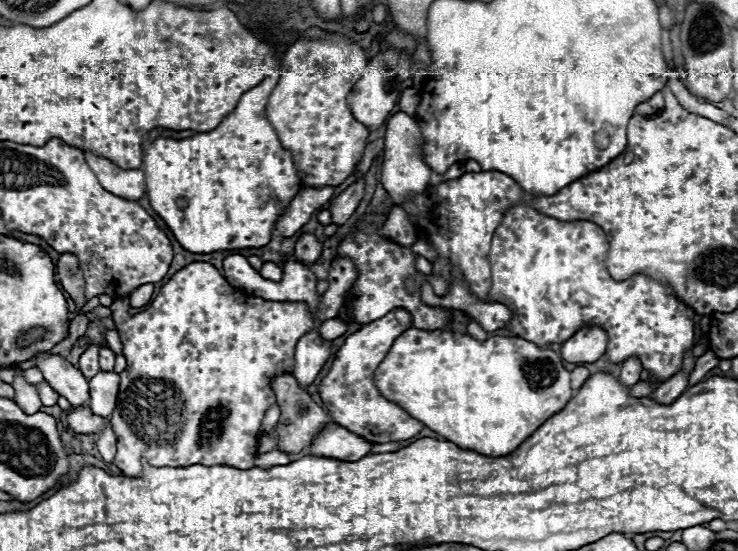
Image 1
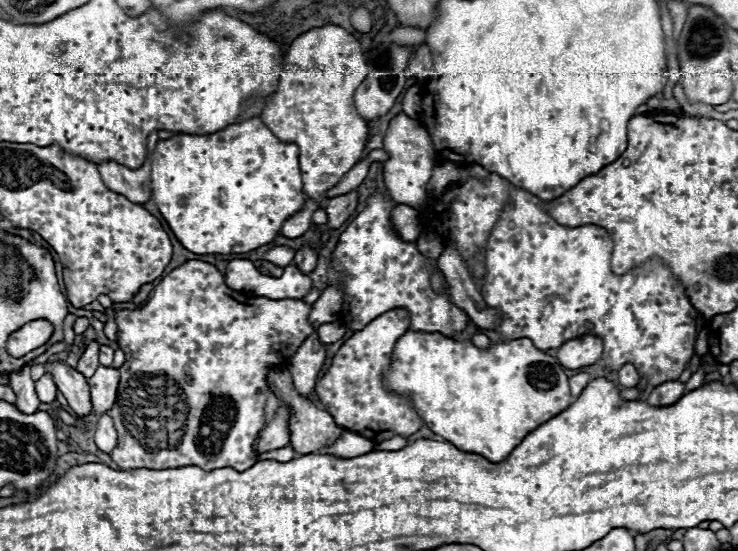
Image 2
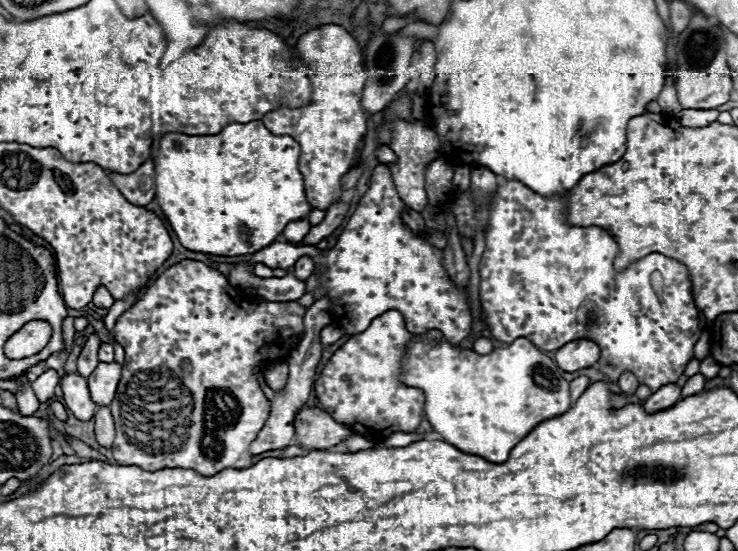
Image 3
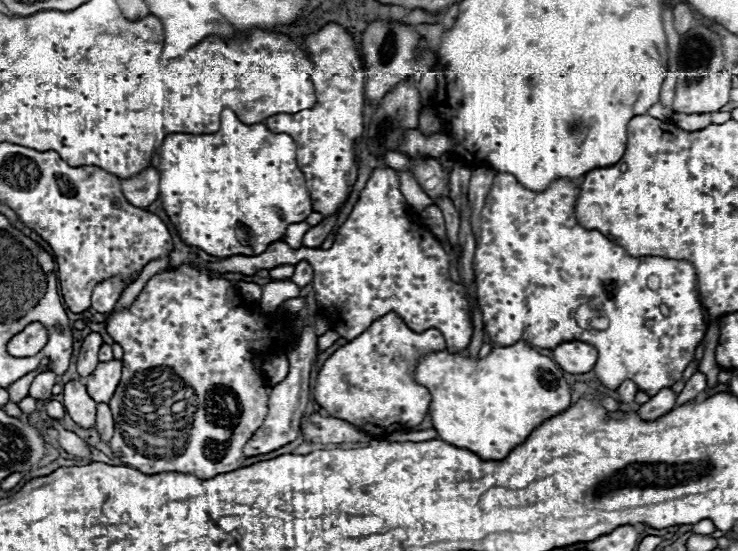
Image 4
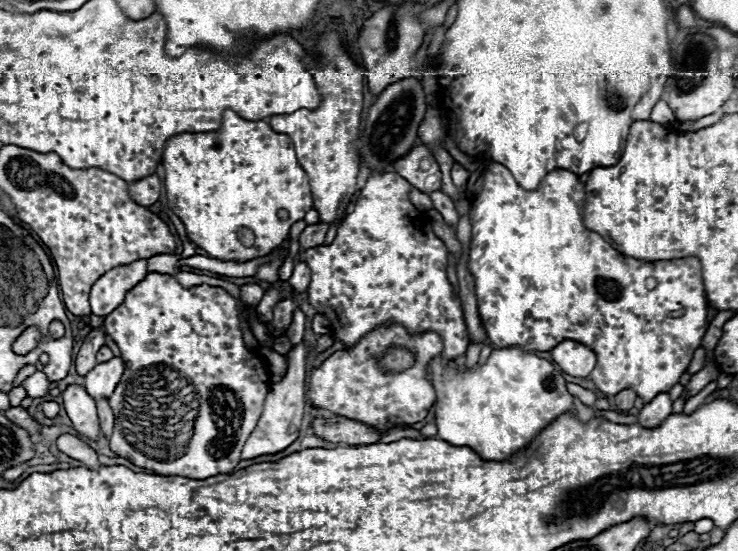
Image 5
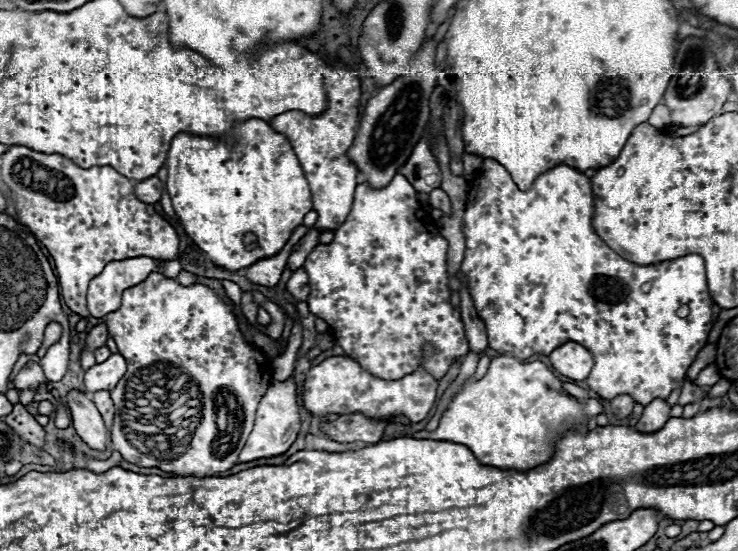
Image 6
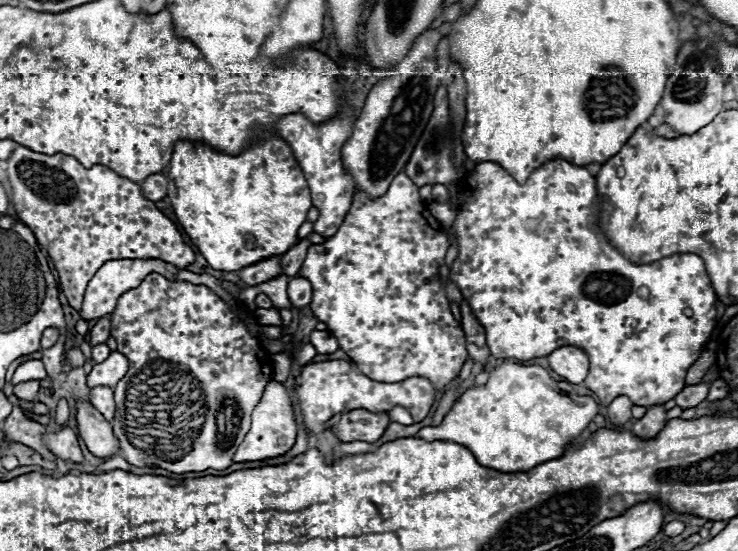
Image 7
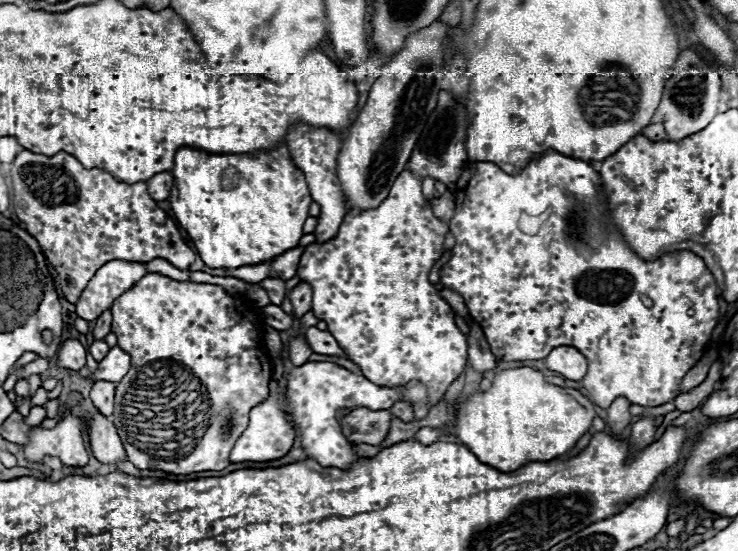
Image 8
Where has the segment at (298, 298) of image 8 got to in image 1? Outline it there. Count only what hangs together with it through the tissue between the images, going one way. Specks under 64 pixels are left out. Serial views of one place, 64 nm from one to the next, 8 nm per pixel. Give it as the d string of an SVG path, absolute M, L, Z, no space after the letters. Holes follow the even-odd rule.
M304 234L304 236L298 240L298 244L296 244L294 258L296 258L298 262L310 266L310 264L314 264L314 262L318 260L320 252L322 252L322 244L316 240L316 236Z

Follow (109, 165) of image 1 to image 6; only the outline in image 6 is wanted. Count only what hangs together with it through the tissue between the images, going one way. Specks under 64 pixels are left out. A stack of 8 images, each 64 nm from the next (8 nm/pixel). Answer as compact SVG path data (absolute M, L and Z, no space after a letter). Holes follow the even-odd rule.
M150 176L136 184L136 196L148 204L156 204L162 198L162 192L164 192L164 184L158 176Z

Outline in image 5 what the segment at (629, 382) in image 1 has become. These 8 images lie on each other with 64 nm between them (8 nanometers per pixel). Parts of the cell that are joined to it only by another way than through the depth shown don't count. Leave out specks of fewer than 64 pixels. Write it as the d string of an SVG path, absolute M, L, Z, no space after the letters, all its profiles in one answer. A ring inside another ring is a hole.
M622 390L620 394L616 394L616 396L612 398L614 406L616 406L620 412L628 412L628 410L634 406L634 400L636 400L634 390Z

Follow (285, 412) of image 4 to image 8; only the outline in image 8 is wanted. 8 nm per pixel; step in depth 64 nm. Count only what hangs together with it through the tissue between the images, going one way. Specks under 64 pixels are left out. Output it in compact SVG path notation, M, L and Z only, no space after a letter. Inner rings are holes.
M272 382L270 384L270 398L264 404L252 408L252 412L250 412L250 424L242 432L242 436L236 440L236 444L234 444L232 452L230 452L230 460L234 464L238 464L238 462L270 462L270 460L284 458L290 452L296 434L294 434L290 422L284 418L282 398L278 396L276 388L278 388L278 384Z

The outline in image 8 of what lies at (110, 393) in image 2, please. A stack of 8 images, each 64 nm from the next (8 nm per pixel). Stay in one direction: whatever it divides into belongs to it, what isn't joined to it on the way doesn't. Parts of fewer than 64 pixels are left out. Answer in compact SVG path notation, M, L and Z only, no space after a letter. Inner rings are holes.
M114 346L106 354L106 358L100 360L98 370L94 372L94 380L108 380L118 384L128 370L130 370L130 354L124 352L120 346Z

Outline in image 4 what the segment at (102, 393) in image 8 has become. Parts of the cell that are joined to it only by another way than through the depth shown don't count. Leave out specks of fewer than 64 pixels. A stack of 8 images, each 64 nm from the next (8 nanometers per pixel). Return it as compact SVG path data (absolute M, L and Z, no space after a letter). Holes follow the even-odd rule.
M98 404L98 418L96 418L96 430L104 442L108 442L114 434L114 420L108 404Z

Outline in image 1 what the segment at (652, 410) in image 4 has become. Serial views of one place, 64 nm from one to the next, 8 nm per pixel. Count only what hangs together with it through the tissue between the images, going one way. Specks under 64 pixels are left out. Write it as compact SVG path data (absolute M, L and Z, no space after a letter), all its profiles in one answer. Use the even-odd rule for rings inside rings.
M678 372L676 376L672 376L670 380L658 384L658 388L650 394L650 398L658 404L670 404L674 402L684 390L688 388L688 376L684 376L682 372Z

